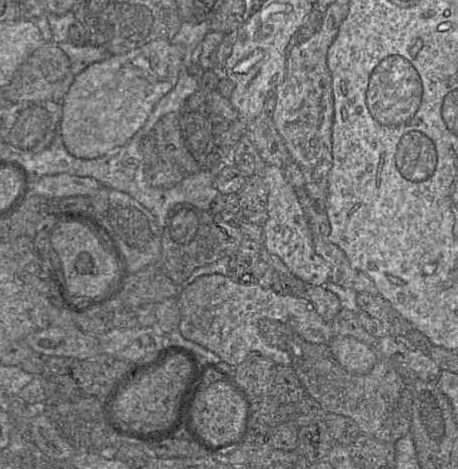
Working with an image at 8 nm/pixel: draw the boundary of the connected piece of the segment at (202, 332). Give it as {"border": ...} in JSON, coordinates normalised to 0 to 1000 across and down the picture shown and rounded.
{"border":[[[483,584],[445,586],[430,593],[408,612],[393,614],[393,625],[386,638],[391,644],[395,667],[395,684],[389,699],[393,710],[406,723],[428,729],[430,733],[467,751],[504,783],[517,783],[520,778],[524,778],[546,755],[572,755],[576,759],[583,759],[592,763],[603,774],[603,778],[638,780],[635,731],[642,727],[642,719],[657,719],[662,725],[686,733],[718,733],[718,729],[729,719],[721,689],[712,687],[697,672],[688,652],[668,633],[646,627],[611,627],[594,614],[576,614],[559,601],[552,606],[533,606],[520,597],[513,597],[504,588],[489,588]]]}

